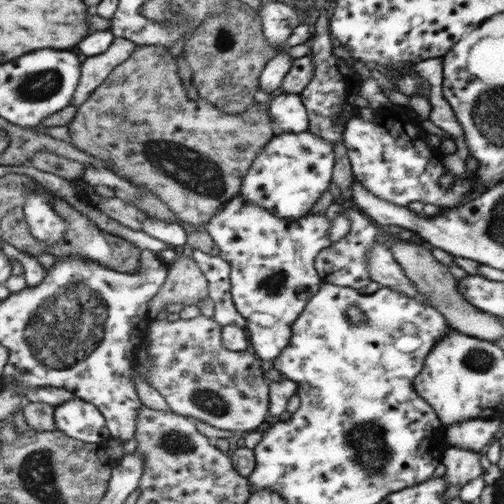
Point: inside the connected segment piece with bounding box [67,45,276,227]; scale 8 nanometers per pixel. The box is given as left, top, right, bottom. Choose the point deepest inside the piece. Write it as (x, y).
(194, 156)

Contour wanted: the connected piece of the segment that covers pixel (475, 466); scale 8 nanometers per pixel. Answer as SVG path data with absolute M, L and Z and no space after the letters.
M450 446L444 449L443 464L446 466L446 473L443 478L446 486L464 486L470 480L476 480L482 476L483 469L480 465L481 453L464 450L464 448Z

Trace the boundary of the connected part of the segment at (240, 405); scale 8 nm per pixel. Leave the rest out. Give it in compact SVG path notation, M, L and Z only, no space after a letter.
M202 315L172 322L167 319L154 321L150 325L150 343L147 346L150 374L148 382L160 392L174 413L198 419L222 430L254 431L268 416L268 384L262 376L262 366L254 352L226 349L222 332L222 326L217 320Z

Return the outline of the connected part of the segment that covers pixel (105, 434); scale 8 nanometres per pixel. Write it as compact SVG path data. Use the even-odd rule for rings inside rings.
M74 397L54 408L57 430L87 443L103 443L111 438L105 415L94 403Z

